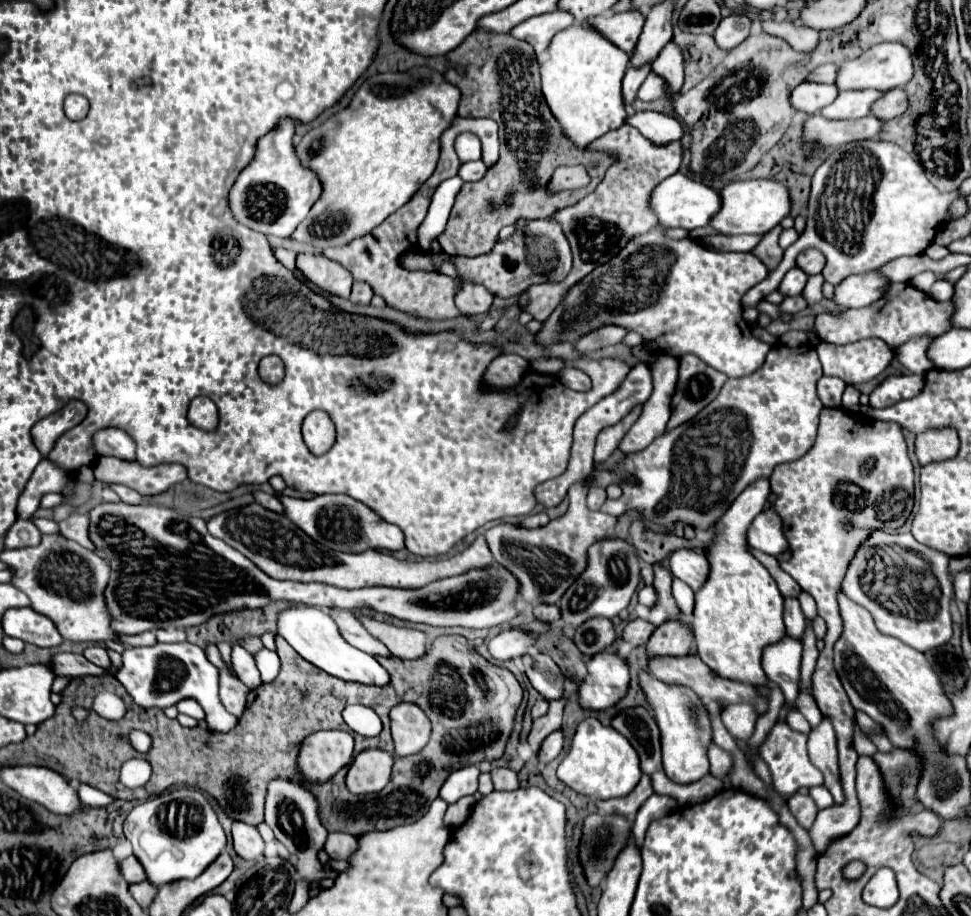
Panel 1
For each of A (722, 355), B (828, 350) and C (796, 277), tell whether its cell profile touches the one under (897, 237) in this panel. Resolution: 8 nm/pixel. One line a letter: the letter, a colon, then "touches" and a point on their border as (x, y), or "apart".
A: touches (752, 287)
B: apart
C: touches (784, 275)

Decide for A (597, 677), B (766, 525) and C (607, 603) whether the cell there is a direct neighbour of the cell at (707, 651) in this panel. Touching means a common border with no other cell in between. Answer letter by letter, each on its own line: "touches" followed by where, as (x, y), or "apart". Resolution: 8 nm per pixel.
A: apart
B: touches (750, 524)
C: apart

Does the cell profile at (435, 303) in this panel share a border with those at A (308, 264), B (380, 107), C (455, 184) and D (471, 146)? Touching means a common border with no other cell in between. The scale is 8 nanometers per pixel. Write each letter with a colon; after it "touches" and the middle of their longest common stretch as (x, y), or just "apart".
A: touches (339, 264)
B: touches (406, 202)
C: touches (427, 211)
D: touches (478, 139)

